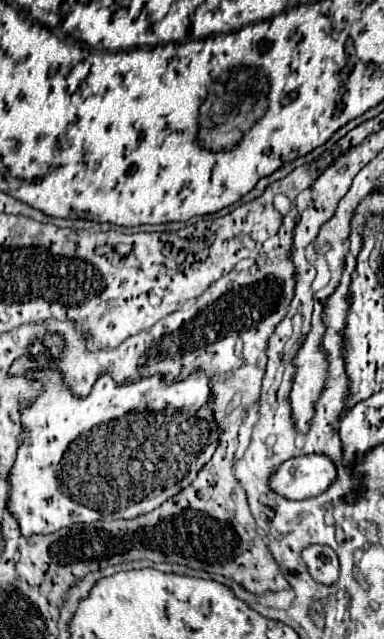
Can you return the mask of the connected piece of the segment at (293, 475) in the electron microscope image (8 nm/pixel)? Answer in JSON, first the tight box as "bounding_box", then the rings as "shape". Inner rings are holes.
{"bounding_box":[270,455,336,499],"shape":[[[326,455],[292,457],[270,475],[270,491],[286,499],[308,499],[324,493],[336,479],[336,469]]]}

